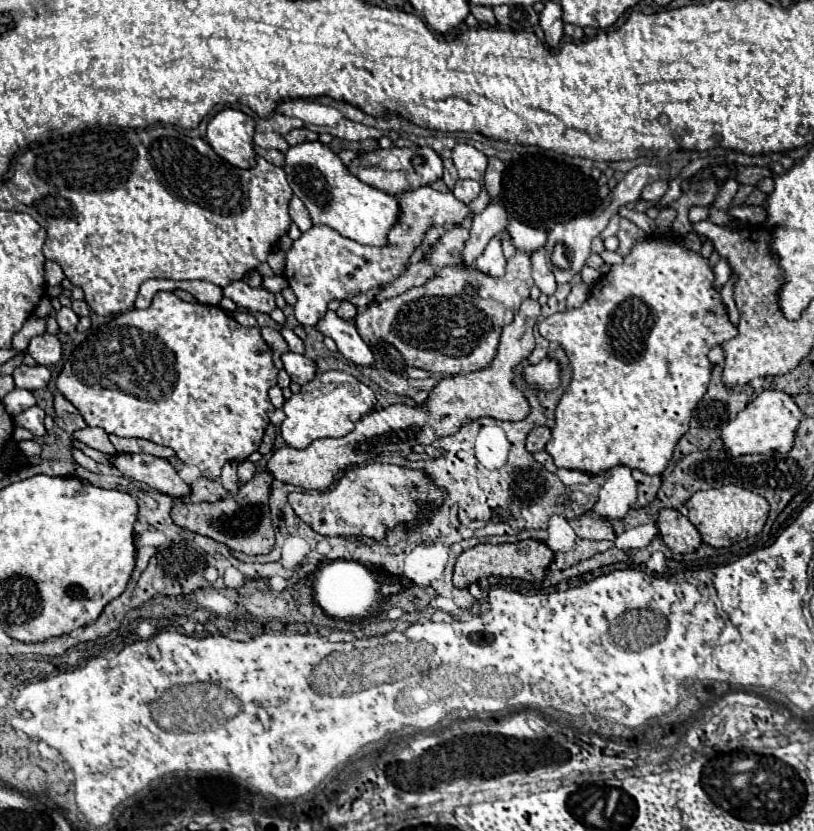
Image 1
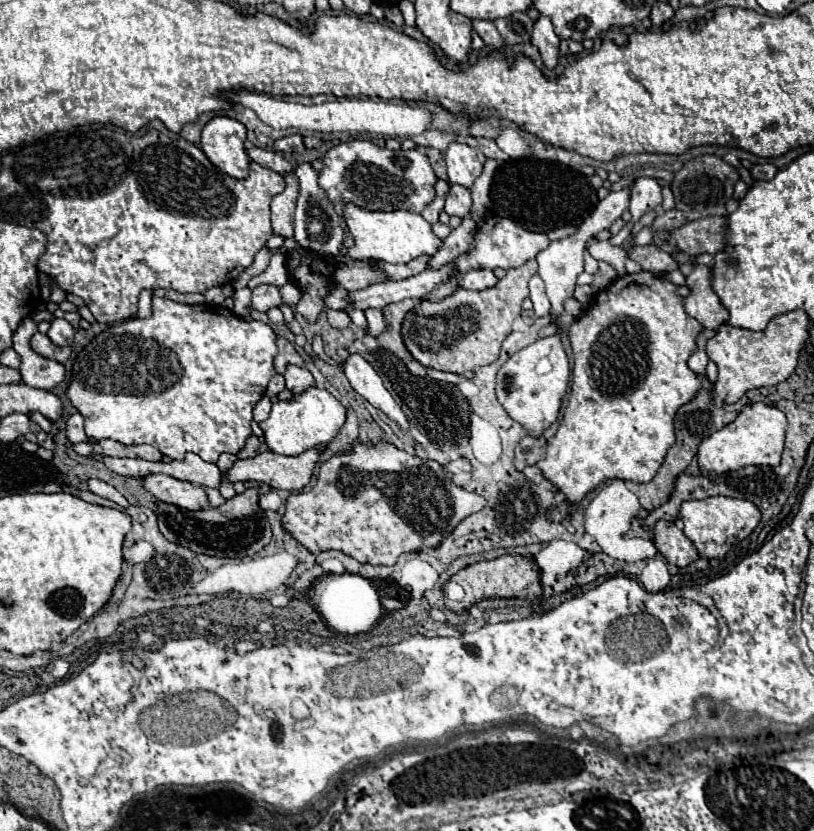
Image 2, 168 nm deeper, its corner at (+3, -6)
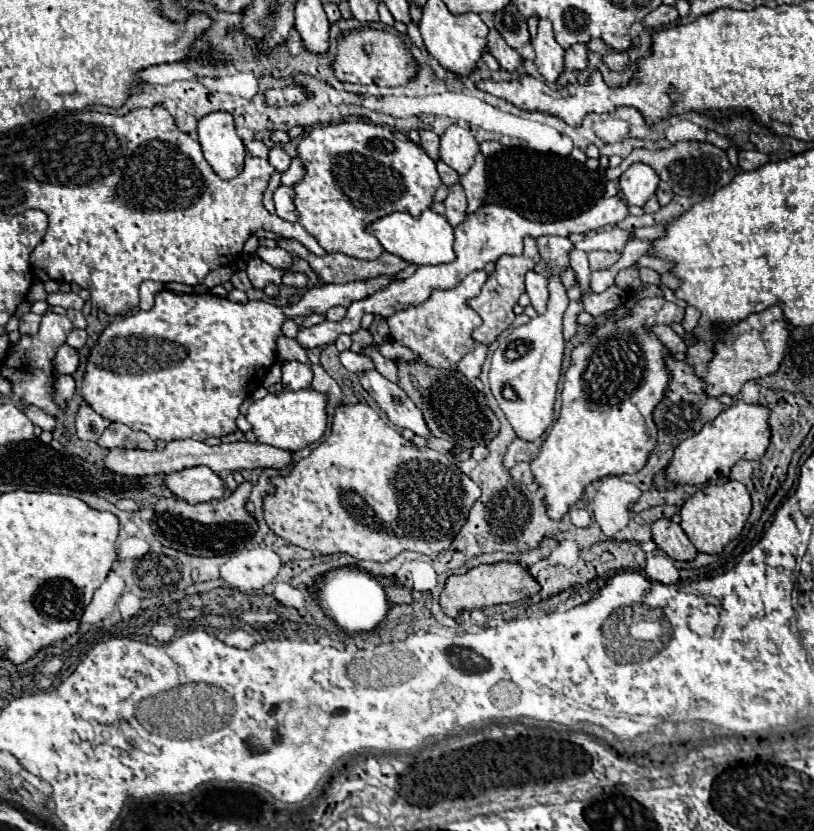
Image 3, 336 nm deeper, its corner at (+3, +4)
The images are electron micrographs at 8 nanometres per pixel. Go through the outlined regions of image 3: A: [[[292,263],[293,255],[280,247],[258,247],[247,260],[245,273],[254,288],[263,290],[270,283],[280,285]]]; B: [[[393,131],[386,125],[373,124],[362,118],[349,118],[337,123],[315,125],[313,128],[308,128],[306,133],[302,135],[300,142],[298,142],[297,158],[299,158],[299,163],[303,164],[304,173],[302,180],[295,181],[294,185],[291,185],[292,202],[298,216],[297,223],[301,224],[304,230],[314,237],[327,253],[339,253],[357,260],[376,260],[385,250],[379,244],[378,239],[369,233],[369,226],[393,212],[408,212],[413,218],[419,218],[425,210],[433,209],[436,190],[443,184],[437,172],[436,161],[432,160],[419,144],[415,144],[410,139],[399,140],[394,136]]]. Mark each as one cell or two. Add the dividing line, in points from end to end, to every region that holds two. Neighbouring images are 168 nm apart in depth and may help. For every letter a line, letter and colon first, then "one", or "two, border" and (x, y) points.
A: two, border (254, 254), (274, 267), (287, 270)
B: one

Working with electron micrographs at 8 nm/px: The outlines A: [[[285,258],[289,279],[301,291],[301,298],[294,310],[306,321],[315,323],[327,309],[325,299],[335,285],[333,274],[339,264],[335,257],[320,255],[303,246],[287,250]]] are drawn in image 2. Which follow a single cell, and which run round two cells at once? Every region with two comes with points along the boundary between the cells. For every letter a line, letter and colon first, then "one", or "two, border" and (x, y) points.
A: one

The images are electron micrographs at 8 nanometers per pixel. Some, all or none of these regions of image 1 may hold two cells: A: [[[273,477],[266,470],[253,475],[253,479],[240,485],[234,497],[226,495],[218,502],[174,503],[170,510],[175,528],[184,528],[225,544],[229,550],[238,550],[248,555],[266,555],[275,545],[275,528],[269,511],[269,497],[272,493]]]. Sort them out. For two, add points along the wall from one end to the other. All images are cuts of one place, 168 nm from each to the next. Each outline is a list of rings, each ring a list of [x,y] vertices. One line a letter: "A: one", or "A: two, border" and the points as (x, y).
A: one

